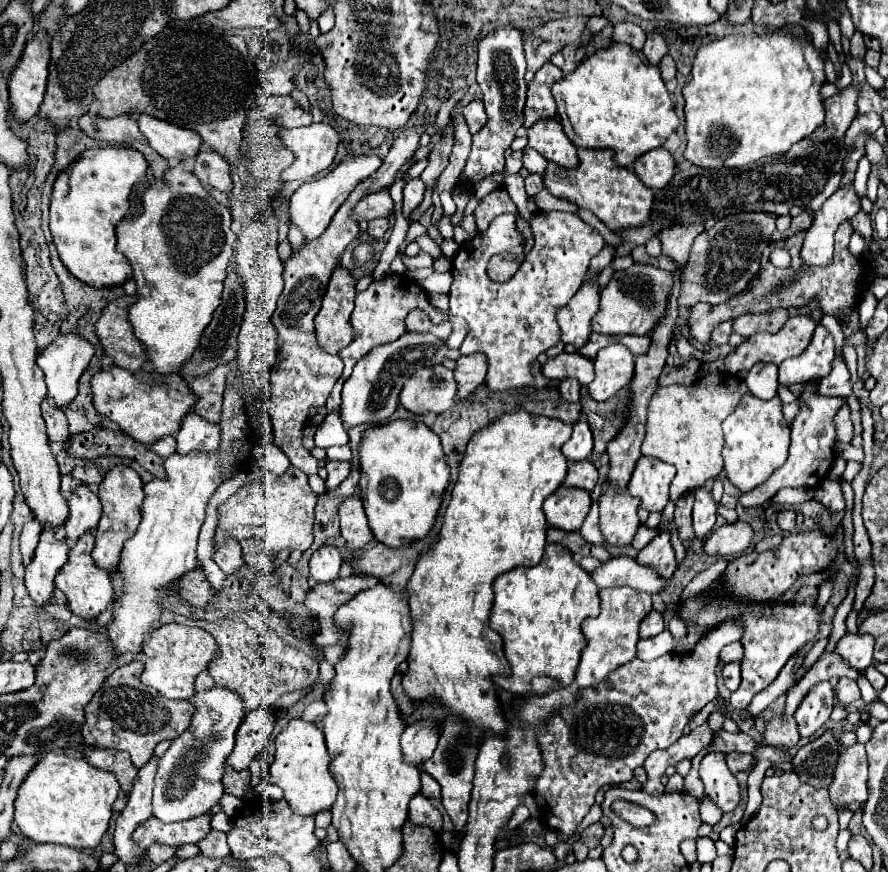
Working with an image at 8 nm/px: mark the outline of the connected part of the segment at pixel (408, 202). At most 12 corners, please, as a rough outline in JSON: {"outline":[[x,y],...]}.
{"outline":[[421,179],[407,181],[403,215],[411,217],[421,203],[425,183]]}

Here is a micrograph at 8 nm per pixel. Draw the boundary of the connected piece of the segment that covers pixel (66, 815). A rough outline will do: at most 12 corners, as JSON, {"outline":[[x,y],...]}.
{"outline":[[83,757],[29,771],[13,821],[35,843],[95,849],[119,783]]}

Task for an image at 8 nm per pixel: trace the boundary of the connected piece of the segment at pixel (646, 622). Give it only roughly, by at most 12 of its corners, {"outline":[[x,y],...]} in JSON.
{"outline":[[651,611],[641,621],[641,637],[663,631],[663,615]]}

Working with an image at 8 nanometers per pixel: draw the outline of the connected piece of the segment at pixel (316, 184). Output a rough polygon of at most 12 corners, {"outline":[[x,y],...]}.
{"outline":[[347,155],[331,173],[303,183],[289,215],[309,239],[319,237],[377,155]]}

